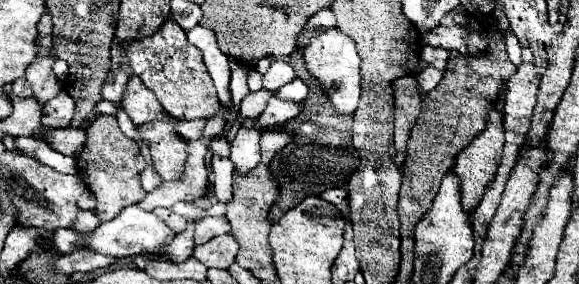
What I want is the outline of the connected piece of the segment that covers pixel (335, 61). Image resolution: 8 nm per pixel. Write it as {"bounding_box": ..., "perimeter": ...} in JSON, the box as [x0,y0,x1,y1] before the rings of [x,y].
{"bounding_box":[303,29,361,115],"perimeter":[[[327,29],[323,35],[311,39],[309,47],[303,49],[303,59],[307,65],[307,73],[323,83],[325,95],[337,109],[337,115],[353,115],[359,105],[359,91],[361,91],[359,85],[361,59],[355,51],[355,43],[339,29]]]}

